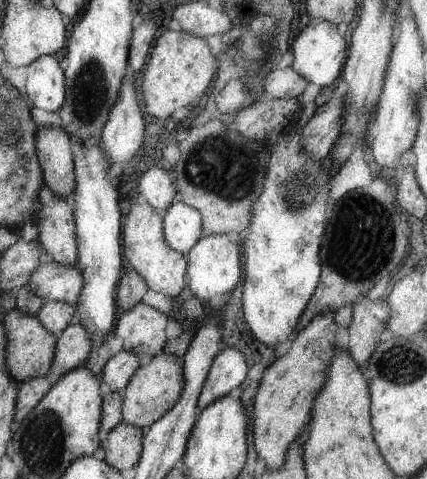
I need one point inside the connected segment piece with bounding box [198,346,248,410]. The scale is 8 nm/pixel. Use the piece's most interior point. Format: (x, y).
(228, 370)

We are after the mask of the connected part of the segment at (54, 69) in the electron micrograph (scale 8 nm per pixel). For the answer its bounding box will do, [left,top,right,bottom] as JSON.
[25,55,67,112]

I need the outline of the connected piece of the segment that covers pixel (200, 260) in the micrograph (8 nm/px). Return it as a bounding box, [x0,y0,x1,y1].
[188,234,242,303]

